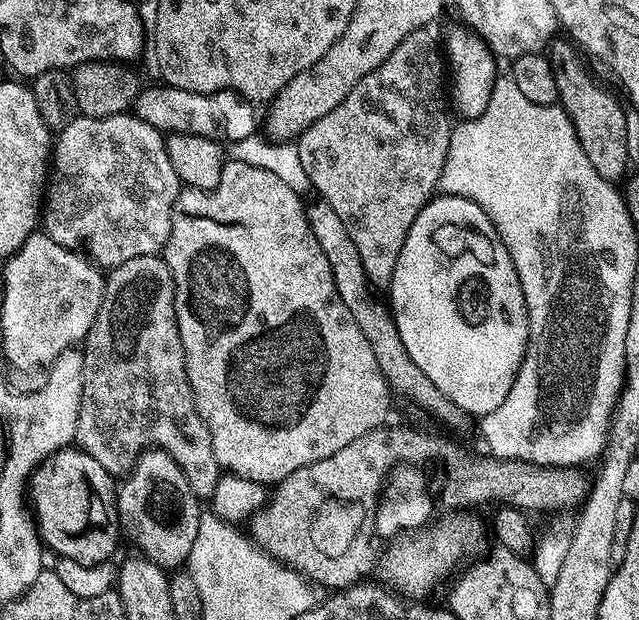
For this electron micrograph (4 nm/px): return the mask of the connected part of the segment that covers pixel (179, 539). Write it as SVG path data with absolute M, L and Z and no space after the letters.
M149 449L136 458L136 466L128 472L116 492L116 509L125 532L132 534L143 558L165 569L180 569L187 564L194 537L198 537L201 500L196 498L186 473L178 469L178 461L170 453Z

